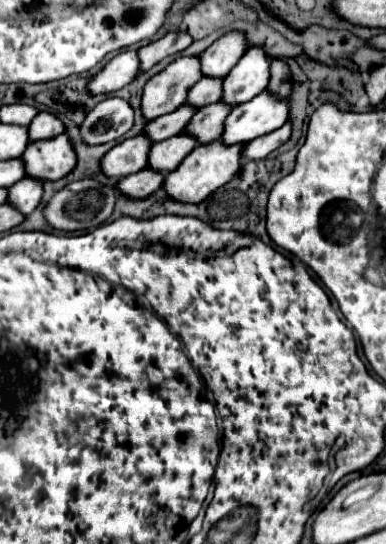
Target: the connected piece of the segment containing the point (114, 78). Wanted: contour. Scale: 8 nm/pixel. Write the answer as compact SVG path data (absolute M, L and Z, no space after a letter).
M125 51L115 55L89 83L89 95L113 93L125 85L129 85L139 75L139 59L137 51Z

